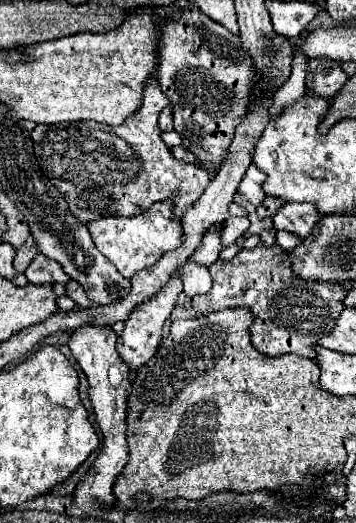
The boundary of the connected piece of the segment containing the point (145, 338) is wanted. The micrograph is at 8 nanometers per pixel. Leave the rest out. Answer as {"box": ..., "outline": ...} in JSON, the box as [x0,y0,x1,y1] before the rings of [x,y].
{"box":[118,268,182,380],"outline":[[[180,268],[172,274],[172,278],[168,280],[166,286],[162,286],[158,290],[158,294],[154,294],[152,298],[148,298],[146,302],[138,304],[134,308],[134,312],[126,318],[124,322],[124,332],[122,332],[122,346],[118,346],[118,354],[122,358],[122,362],[130,368],[130,380],[134,380],[134,374],[156,354],[158,344],[162,340],[162,326],[166,322],[166,318],[172,314],[172,310],[176,308],[178,296],[182,294],[182,280],[180,280]]]}

